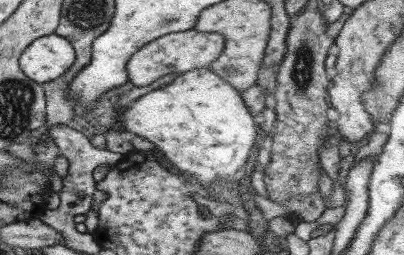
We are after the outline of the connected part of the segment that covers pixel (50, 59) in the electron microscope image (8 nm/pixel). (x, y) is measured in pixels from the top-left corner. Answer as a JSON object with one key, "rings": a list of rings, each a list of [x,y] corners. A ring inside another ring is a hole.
{"rings":[[[54,33],[35,38],[18,57],[20,70],[39,84],[58,78],[74,59],[75,52],[68,39]]]}

